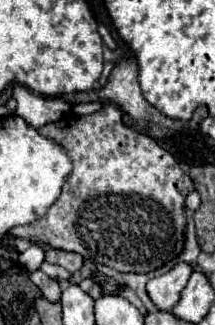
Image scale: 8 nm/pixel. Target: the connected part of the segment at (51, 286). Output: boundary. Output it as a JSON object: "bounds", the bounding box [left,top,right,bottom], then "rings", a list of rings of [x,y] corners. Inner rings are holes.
{"bounds":[30,269,60,301],"rings":[[[40,269],[34,271],[34,273],[30,273],[30,281],[42,291],[42,295],[46,299],[50,299],[50,301],[58,301],[60,299],[60,287],[58,287],[58,283],[54,279],[50,279],[46,273],[42,273]]]}

